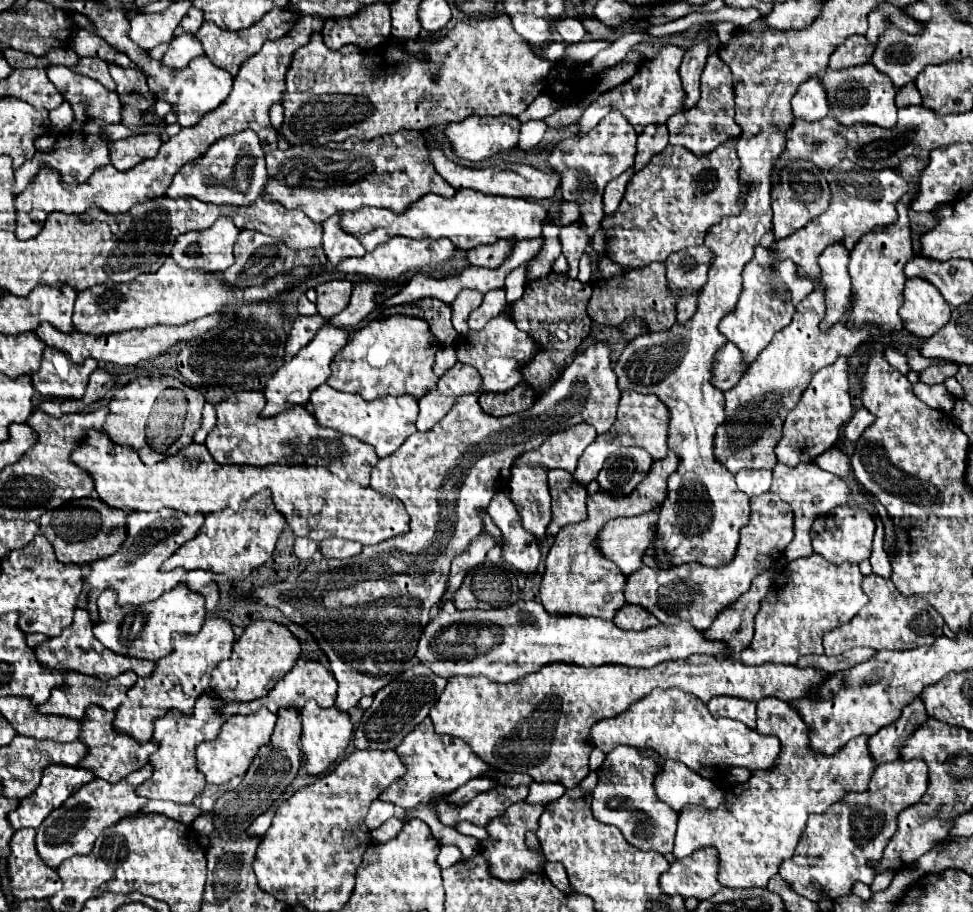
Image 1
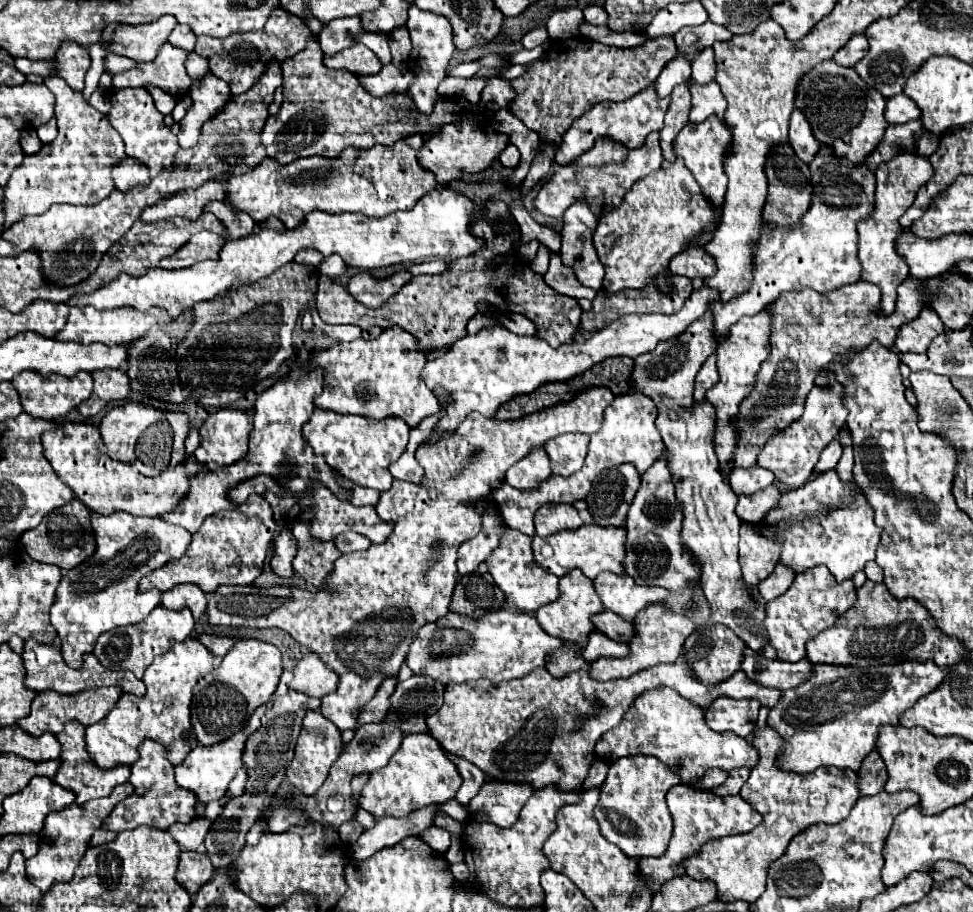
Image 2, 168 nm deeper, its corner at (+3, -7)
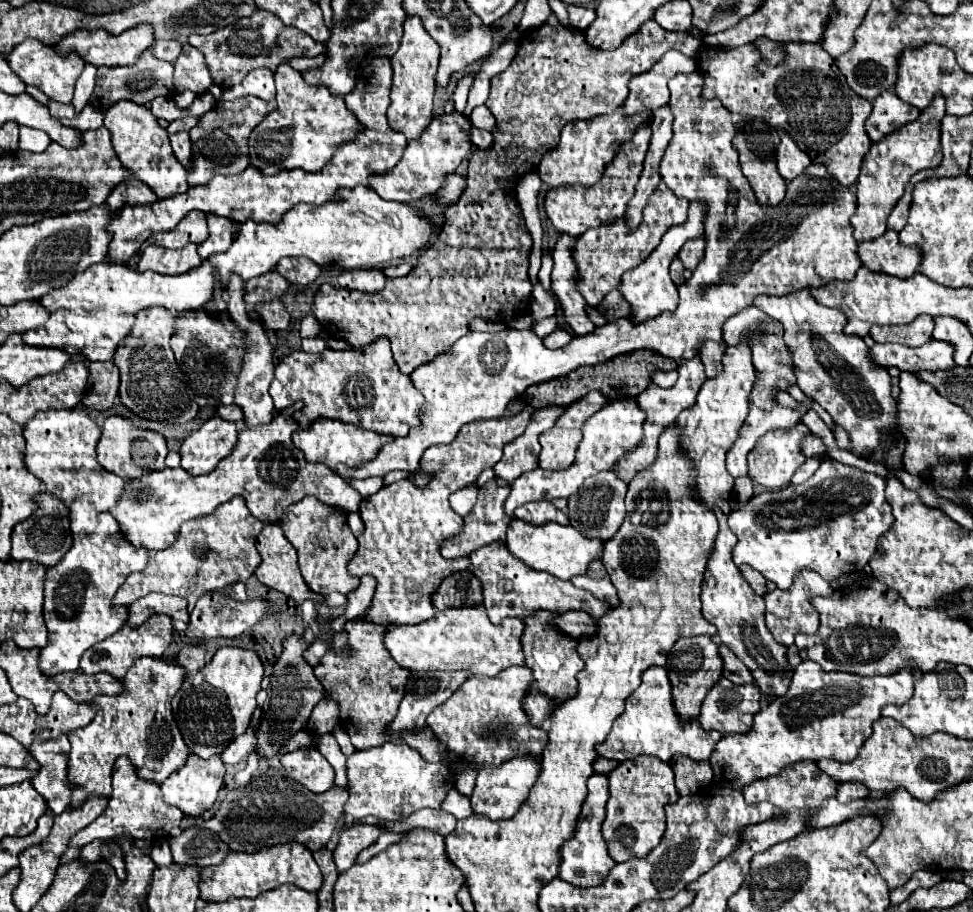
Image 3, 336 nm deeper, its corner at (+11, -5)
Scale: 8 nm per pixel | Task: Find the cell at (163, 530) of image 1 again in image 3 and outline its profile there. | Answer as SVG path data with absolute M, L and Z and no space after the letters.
M72 501L70 505L70 529L74 533L74 545L66 557L46 571L44 581L44 619L48 627L48 645L40 651L40 669L46 675L56 675L64 671L76 671L86 649L94 643L114 635L128 621L126 605L112 605L112 597L118 587L126 581L132 571L142 571L148 565L150 551L146 547L134 547L120 531L118 521L110 513L98 513L86 501Z

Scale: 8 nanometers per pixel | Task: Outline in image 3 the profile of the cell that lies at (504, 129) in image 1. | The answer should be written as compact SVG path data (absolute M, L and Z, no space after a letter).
M444 113L438 115L422 133L420 139L408 141L408 147L398 161L398 165L382 175L382 177L372 177L370 187L386 201L402 201L402 203L414 203L420 201L426 195L438 193L438 189L444 185L446 177L456 173L460 163L472 155L472 139L470 139L470 129L472 123L468 117L462 113Z

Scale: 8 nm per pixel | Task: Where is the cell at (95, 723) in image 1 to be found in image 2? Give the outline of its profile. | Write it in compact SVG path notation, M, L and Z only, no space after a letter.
M70 721L66 723L64 731L60 735L56 735L58 743L62 745L62 753L60 753L60 759L62 759L62 767L58 769L58 775L54 775L54 783L66 787L68 791L74 791L76 795L76 801L74 803L86 803L90 799L98 799L98 797L104 797L104 795L110 795L112 789L116 785L122 785L128 781L130 777L130 767L126 765L120 765L116 769L98 769L90 757L88 757L88 751L86 751L86 743L84 743L84 725L78 723L78 721Z

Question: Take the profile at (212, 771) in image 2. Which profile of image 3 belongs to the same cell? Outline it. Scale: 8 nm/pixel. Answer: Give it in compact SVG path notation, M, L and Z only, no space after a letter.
M190 753L188 761L160 785L160 789L164 793L164 801L182 809L182 813L186 813L186 815L200 815L202 811L206 811L214 805L218 791L222 787L222 781L224 781L224 773L226 773L226 767L224 767L220 755L202 759L194 753Z

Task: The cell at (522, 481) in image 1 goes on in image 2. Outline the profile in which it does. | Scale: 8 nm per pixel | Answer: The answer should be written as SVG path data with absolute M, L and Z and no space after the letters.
M534 447L526 459L520 459L510 471L506 471L506 483L518 489L532 489L538 487L544 479L552 475L548 455L544 447Z

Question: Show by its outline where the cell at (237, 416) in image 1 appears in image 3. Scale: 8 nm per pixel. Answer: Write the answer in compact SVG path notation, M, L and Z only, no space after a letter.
M212 417L196 433L188 435L180 447L182 469L192 475L210 473L220 459L232 453L238 443L238 429L234 423Z

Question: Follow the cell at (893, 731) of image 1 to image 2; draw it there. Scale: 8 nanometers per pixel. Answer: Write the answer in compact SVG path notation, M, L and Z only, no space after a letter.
M874 749L862 763L862 769L860 769L860 779L858 779L858 789L860 789L860 795L876 795L884 789L884 783L886 783L886 767L878 755L878 751Z

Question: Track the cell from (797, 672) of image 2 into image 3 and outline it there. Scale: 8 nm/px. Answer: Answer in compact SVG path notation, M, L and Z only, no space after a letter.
M720 645L720 653L722 653L722 659L724 659L724 677L726 679L740 683L740 685L754 683L752 673L748 673L746 665L742 665L742 661L736 659L736 655L730 649L726 649L726 645Z

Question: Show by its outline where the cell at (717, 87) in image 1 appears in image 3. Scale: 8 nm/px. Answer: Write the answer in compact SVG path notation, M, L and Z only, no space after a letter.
M692 201L690 209L688 209L688 219L686 223L670 229L666 233L666 237L662 237L658 249L654 249L654 253L650 253L650 257L646 261L642 261L642 265L638 265L638 269L632 269L630 273L626 273L626 277L622 277L622 295L626 297L626 301L632 305L632 321L646 321L650 317L656 317L664 311L674 311L678 305L678 289L670 279L670 263L676 257L678 249L682 249L682 245L690 239L700 239L704 237L704 221L706 221L706 213L708 213L708 205L704 205L704 201Z

